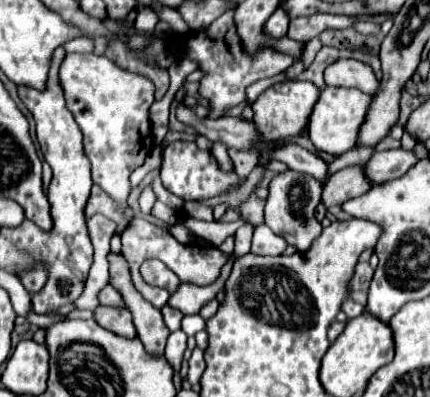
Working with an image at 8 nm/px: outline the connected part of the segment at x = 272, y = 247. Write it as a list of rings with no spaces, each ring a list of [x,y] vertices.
[[[265,223],[255,227],[251,251],[257,255],[281,255],[287,249],[287,241],[281,235],[275,235]]]

